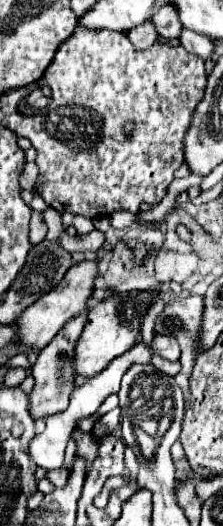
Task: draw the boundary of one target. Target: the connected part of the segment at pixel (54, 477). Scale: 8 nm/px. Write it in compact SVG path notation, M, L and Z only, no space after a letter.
M64 463L60 469L48 471L47 478L55 487L63 488L67 483L68 475L67 465Z

